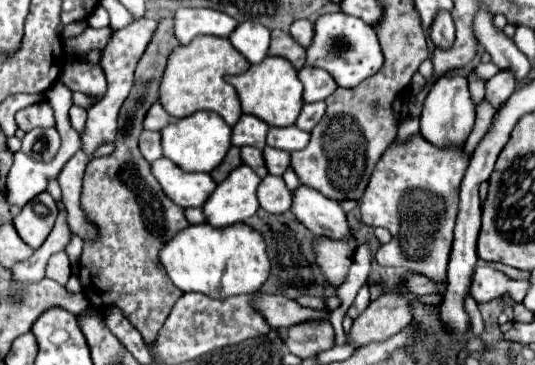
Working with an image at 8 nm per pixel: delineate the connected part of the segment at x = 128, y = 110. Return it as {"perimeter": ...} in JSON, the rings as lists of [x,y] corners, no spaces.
{"perimeter":[[[172,16],[162,18],[148,48],[138,60],[134,86],[120,108],[116,150],[110,156],[88,162],[82,186],[82,208],[100,230],[96,242],[84,242],[78,274],[82,292],[94,310],[98,306],[120,308],[130,324],[142,334],[148,348],[154,346],[166,316],[182,296],[182,290],[176,290],[168,274],[164,274],[158,252],[164,242],[188,226],[188,220],[184,208],[176,206],[160,190],[160,184],[150,170],[150,162],[138,150],[138,138],[144,130],[142,122],[148,108],[158,100],[158,86],[166,70],[166,60],[178,44]]]}

